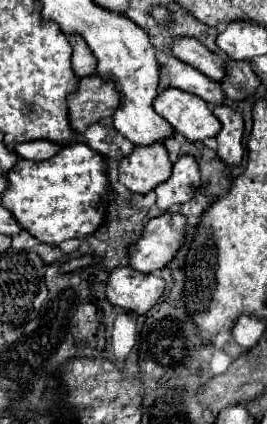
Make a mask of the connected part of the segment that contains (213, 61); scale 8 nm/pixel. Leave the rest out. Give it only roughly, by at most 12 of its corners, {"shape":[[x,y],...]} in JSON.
{"shape":[[180,38],[172,54],[214,82],[226,76],[224,58],[196,38]]}

